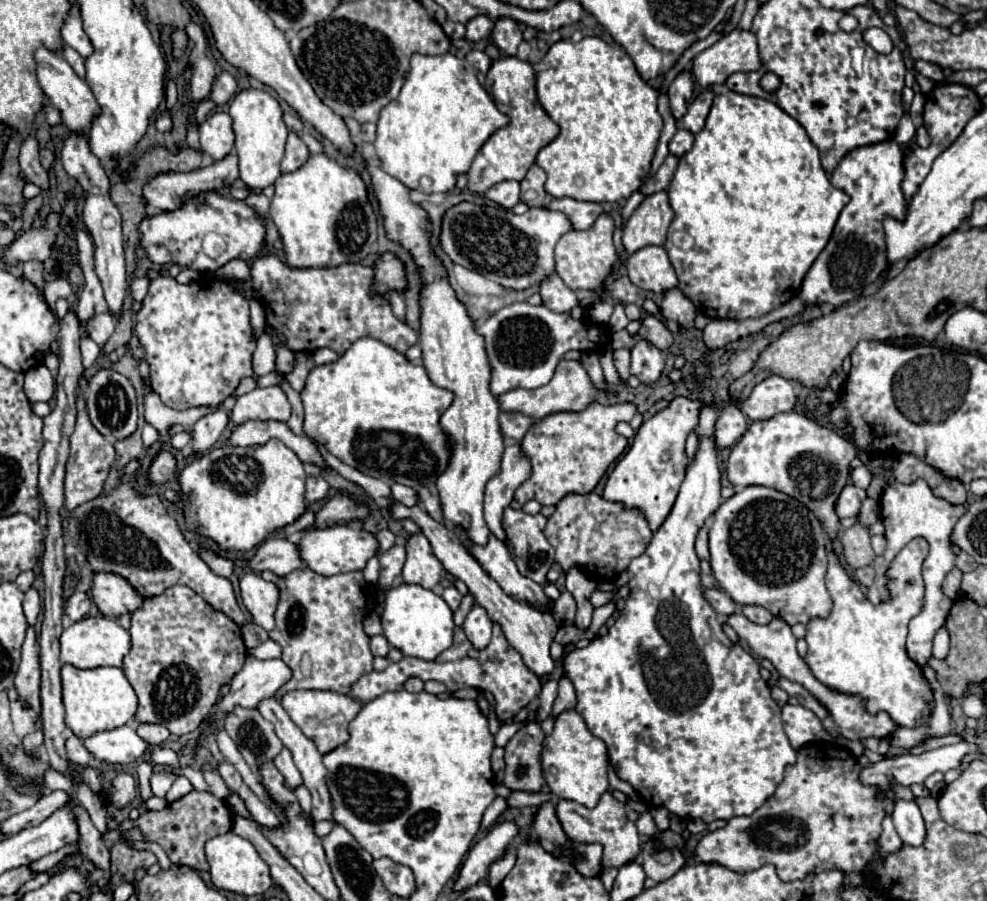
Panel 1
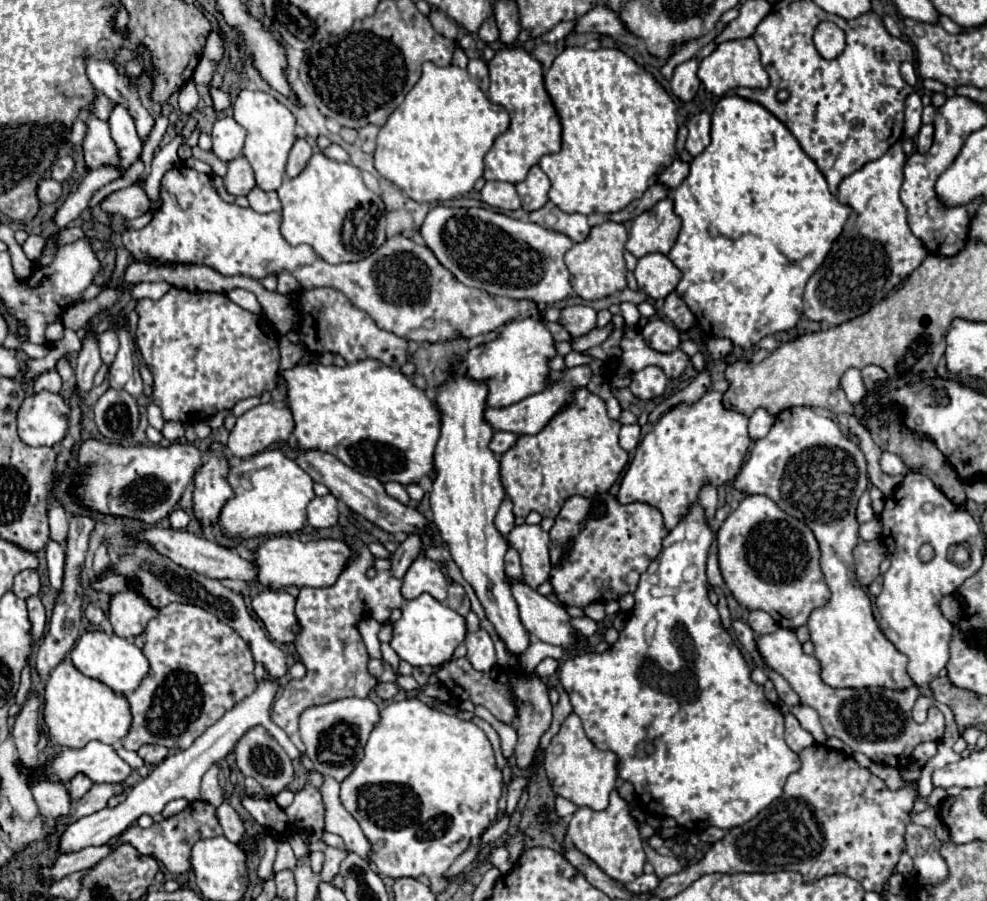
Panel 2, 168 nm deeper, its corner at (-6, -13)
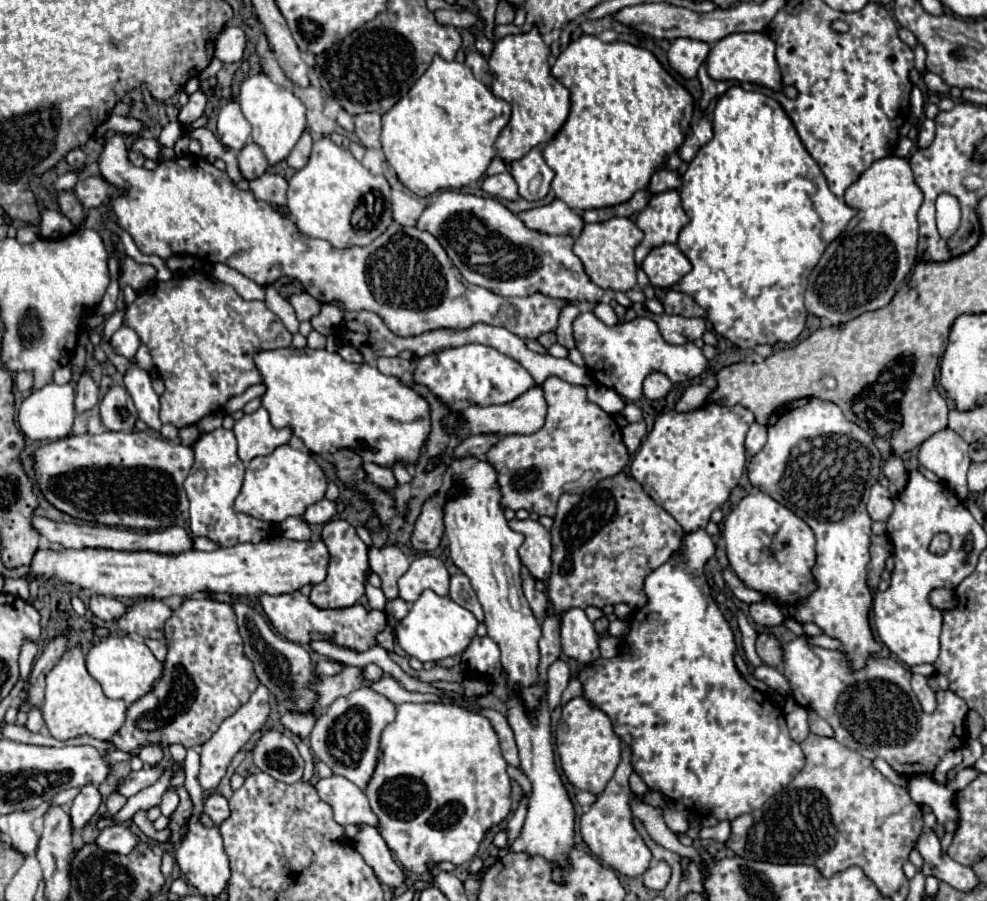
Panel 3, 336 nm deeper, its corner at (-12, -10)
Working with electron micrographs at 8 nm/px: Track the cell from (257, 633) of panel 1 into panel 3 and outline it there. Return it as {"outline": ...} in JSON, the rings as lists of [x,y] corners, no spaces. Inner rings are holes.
{"outline":[[[259,685],[257,691],[251,695],[251,699],[249,699],[235,715],[227,717],[227,719],[219,725],[219,729],[215,731],[215,735],[213,735],[207,743],[201,745],[201,769],[199,769],[199,777],[197,777],[197,779],[199,779],[199,783],[201,783],[201,787],[203,787],[205,791],[217,789],[217,785],[219,785],[219,781],[223,779],[223,775],[225,775],[225,771],[227,771],[231,759],[241,751],[241,747],[243,747],[257,731],[263,729],[263,725],[267,723],[267,717],[269,717],[269,701],[267,701],[267,699],[269,699],[267,687]]]}

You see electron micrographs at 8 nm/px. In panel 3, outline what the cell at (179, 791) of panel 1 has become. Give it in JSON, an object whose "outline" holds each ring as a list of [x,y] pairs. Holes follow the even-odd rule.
{"outline":[[[169,789],[167,793],[163,793],[159,809],[161,809],[161,813],[163,813],[165,817],[169,817],[169,815],[171,815],[171,813],[177,809],[177,803],[179,803],[179,797],[177,797],[177,793]]]}

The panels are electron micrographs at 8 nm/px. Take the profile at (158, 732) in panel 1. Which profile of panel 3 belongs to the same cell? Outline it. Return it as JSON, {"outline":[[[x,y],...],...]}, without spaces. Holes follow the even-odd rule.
{"outline":[[[149,745],[149,747],[143,747],[141,753],[139,753],[139,759],[147,765],[159,765],[161,759],[163,759],[163,749],[159,745]]]}

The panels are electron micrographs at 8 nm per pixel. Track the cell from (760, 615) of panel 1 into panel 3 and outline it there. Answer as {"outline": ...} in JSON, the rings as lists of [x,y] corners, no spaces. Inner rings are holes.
{"outline":[[[767,601],[749,605],[749,615],[751,615],[753,621],[755,621],[757,625],[761,625],[761,627],[777,627],[777,625],[781,625],[783,619],[785,619],[783,613],[779,611],[779,607],[773,605],[773,603],[767,603]]]}

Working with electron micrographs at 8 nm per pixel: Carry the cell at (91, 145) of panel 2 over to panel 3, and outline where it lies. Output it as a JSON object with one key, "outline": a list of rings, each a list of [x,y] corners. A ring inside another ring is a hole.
{"outline":[[[113,135],[105,141],[99,169],[105,181],[121,191],[119,197],[113,197],[111,207],[117,215],[119,227],[133,237],[141,253],[159,255],[163,261],[169,259],[171,255],[181,253],[205,259],[209,263],[225,263],[259,285],[269,285],[277,281],[281,275],[289,275],[299,279],[303,283],[303,289],[319,303],[335,301],[343,305],[347,311],[373,311],[399,337],[413,337],[439,327],[467,329],[473,323],[481,321],[489,325],[507,327],[521,339],[537,339],[539,335],[557,329],[559,313],[565,305],[569,305],[569,301],[565,299],[553,299],[543,293],[533,293],[529,297],[501,297],[477,285],[467,285],[465,297],[465,285],[461,281],[463,277],[459,269],[455,269],[455,265],[449,265],[451,259],[447,257],[441,243],[427,231],[419,231],[417,227],[403,227],[395,221],[385,229],[385,233],[381,233],[369,245],[335,249],[331,243],[323,239],[303,235],[291,219],[279,217],[279,213],[275,213],[275,209],[269,203],[255,199],[253,191],[239,189],[225,171],[215,169],[209,161],[197,155],[161,161],[153,171],[147,171],[143,167],[135,167],[129,163],[123,137]],[[369,253],[373,255],[373,293],[367,277]]]}

